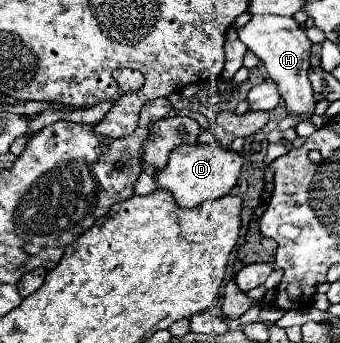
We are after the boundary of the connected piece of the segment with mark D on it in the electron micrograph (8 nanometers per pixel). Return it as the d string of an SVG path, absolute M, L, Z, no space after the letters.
M203 144L177 146L169 156L169 164L155 172L155 182L159 190L171 192L177 206L195 208L205 200L227 196L239 178L241 166L243 166L241 154L225 150L221 146L203 146Z

